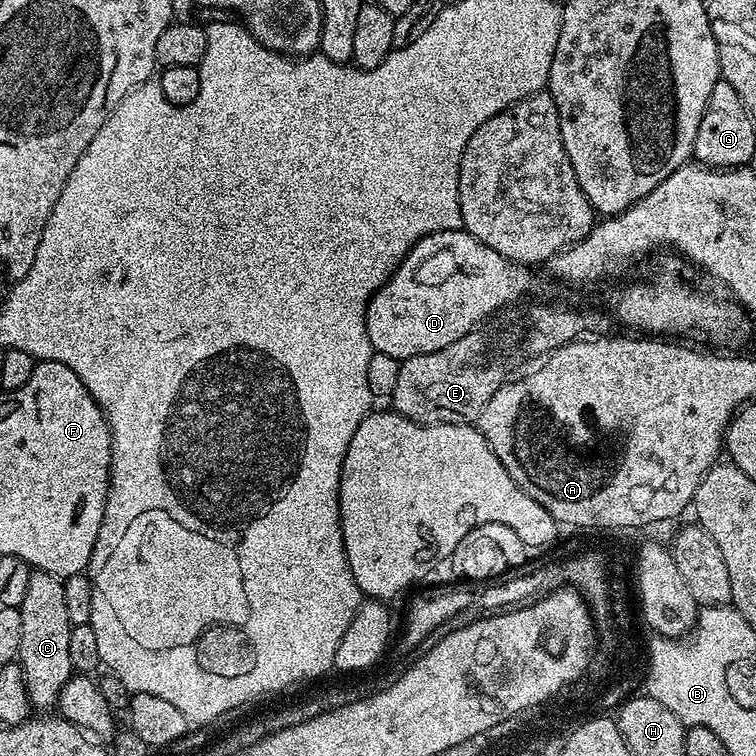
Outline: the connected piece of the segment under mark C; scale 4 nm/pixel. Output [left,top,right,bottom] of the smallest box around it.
[18,571,74,709]

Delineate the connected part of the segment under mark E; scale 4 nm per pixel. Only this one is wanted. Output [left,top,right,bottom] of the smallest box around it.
[390,302,609,424]

